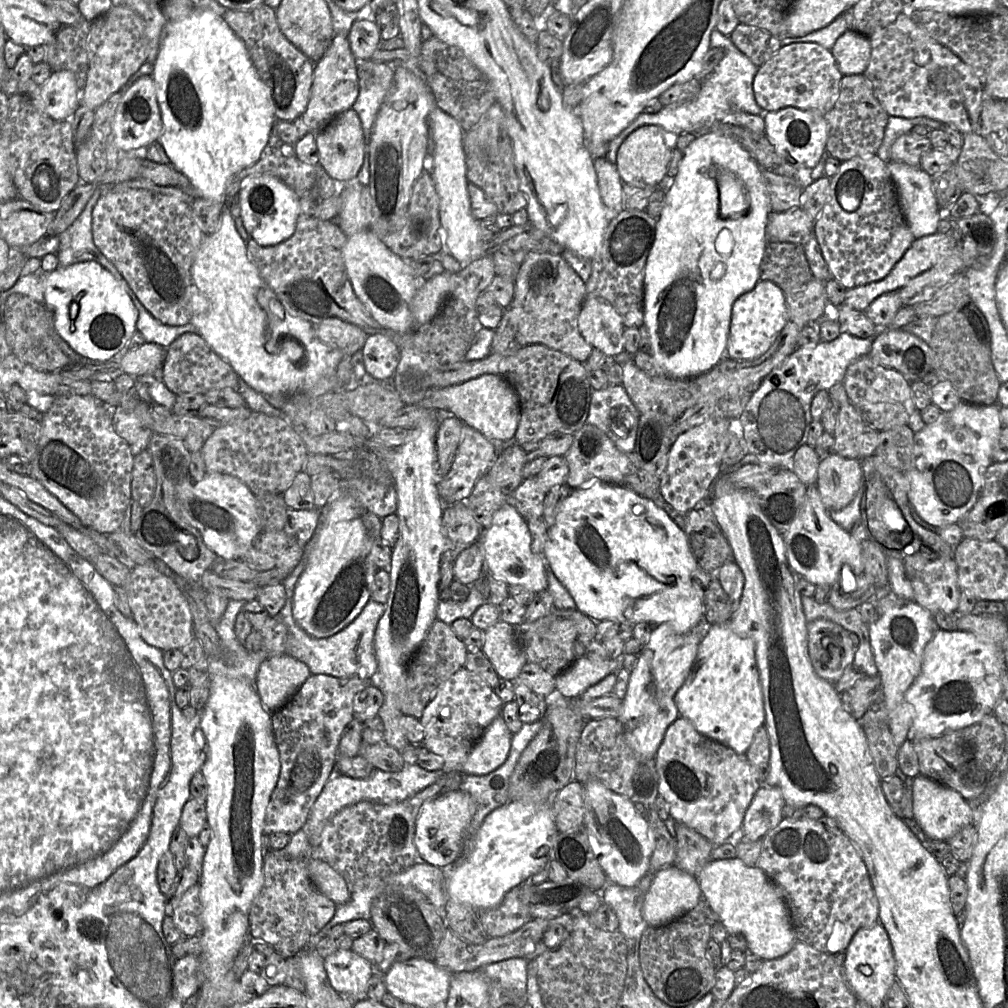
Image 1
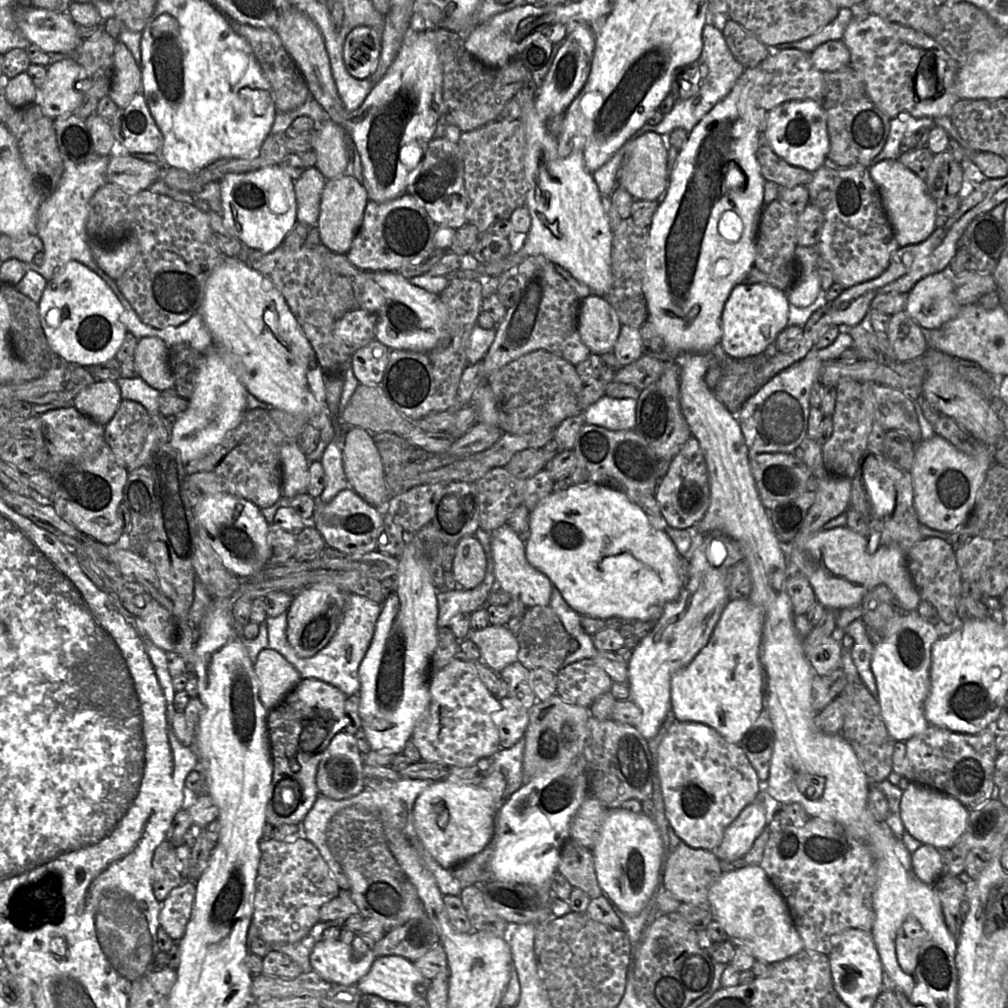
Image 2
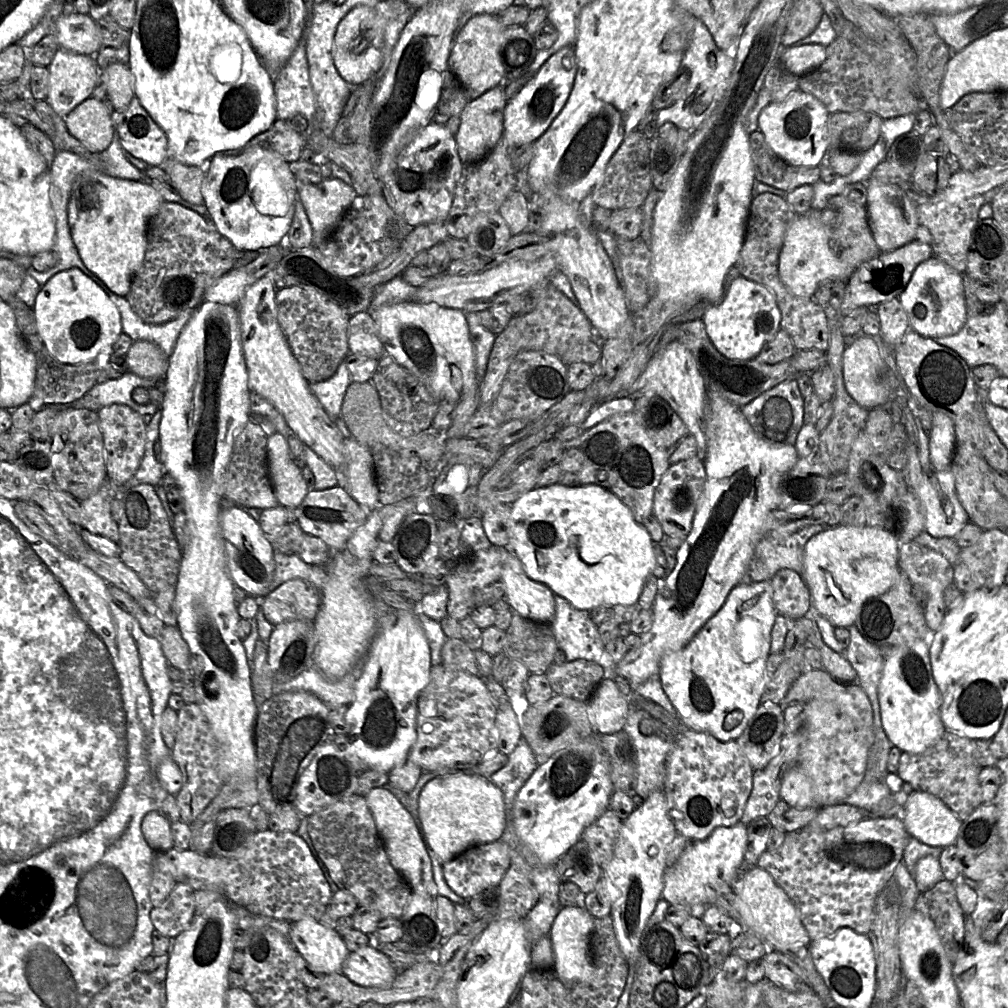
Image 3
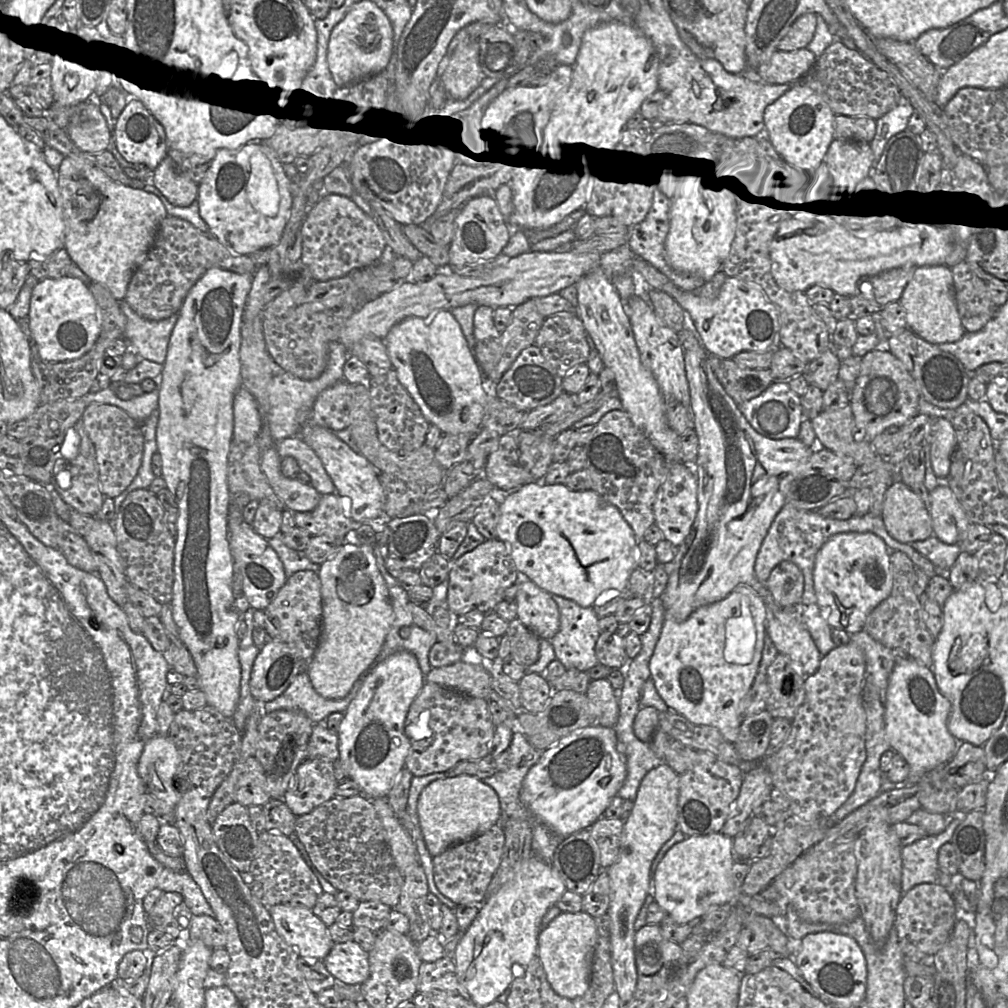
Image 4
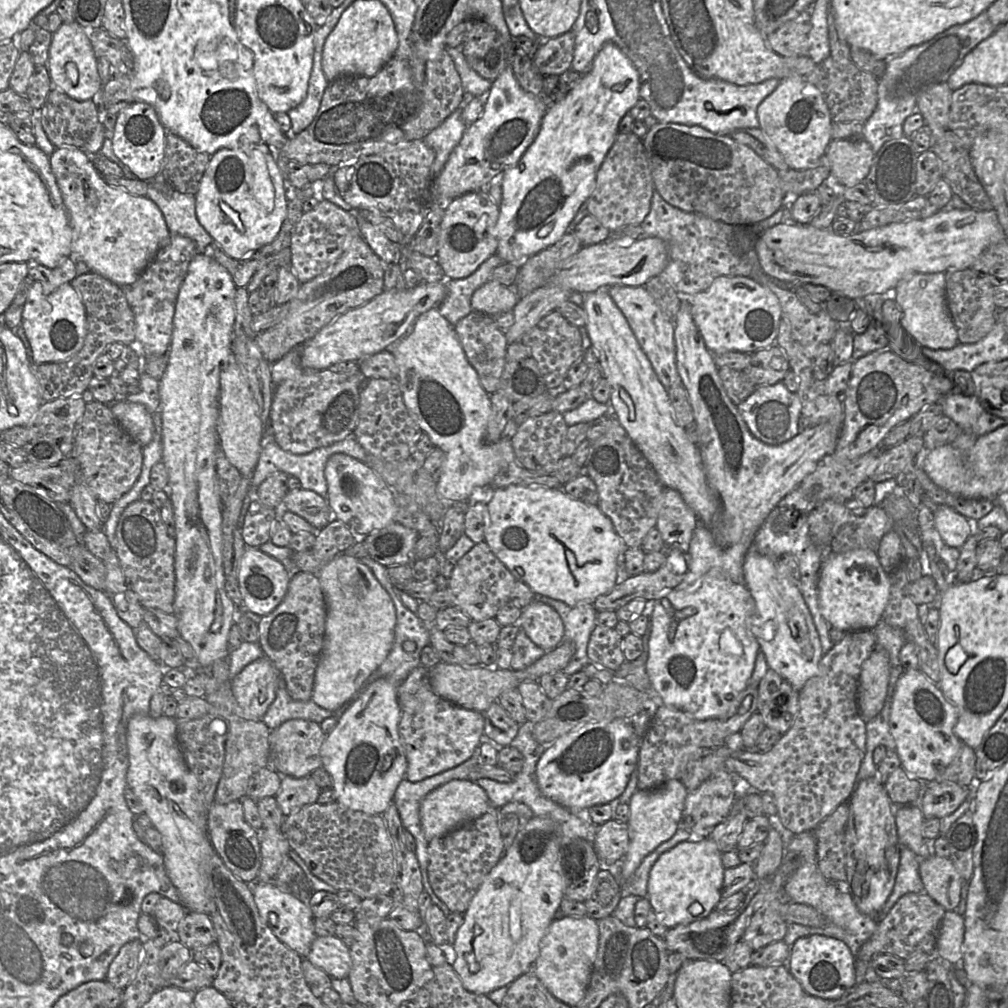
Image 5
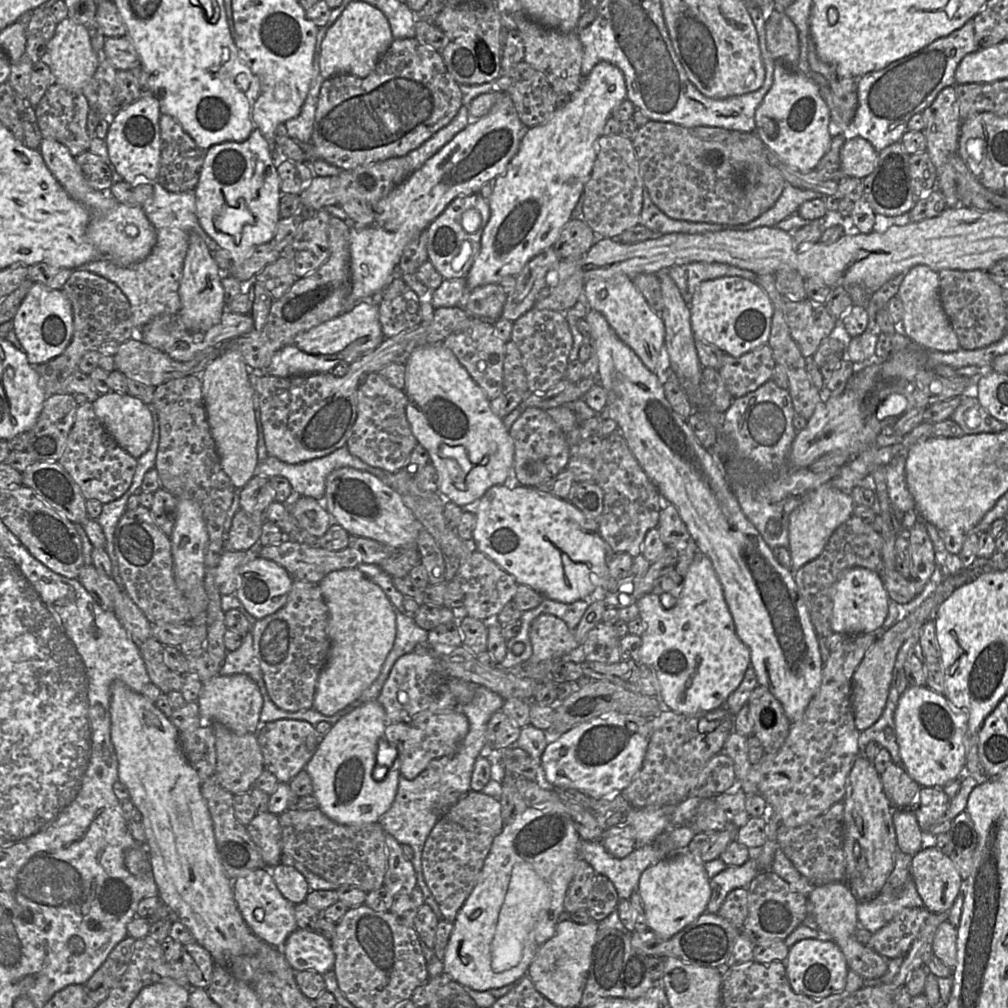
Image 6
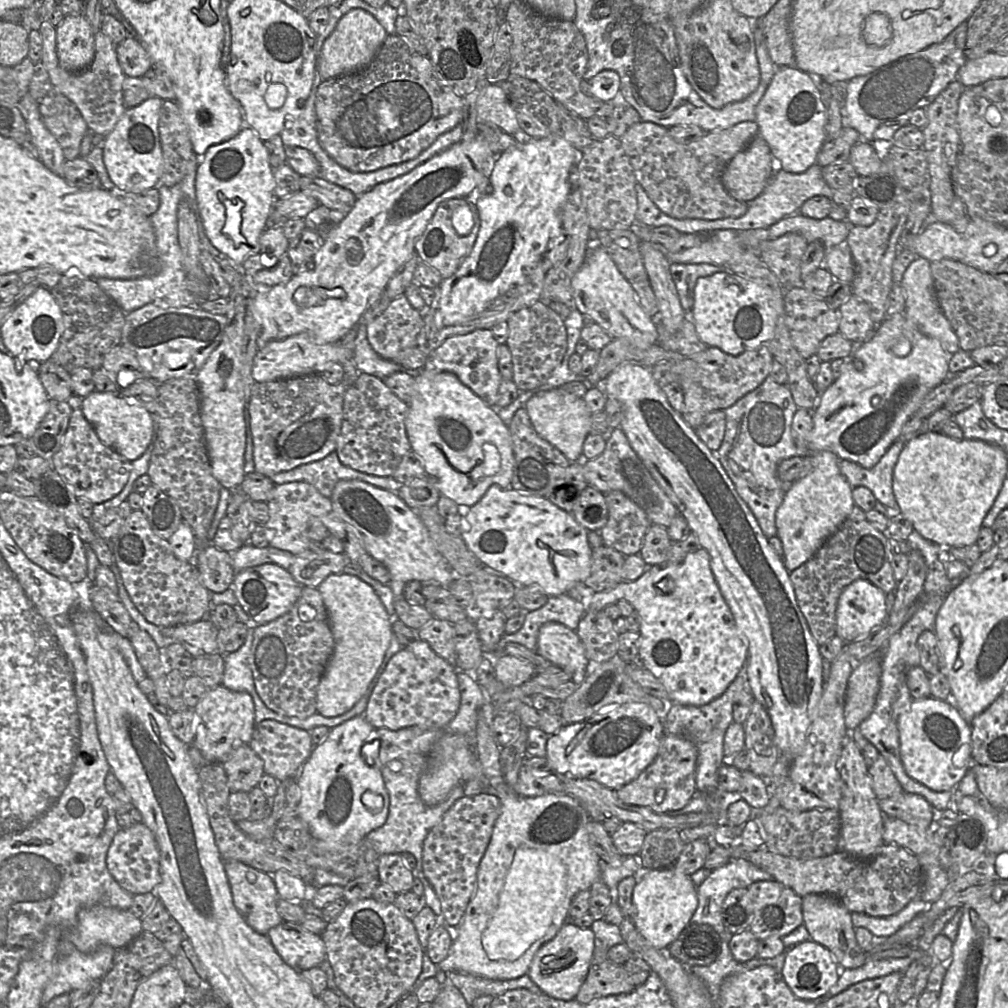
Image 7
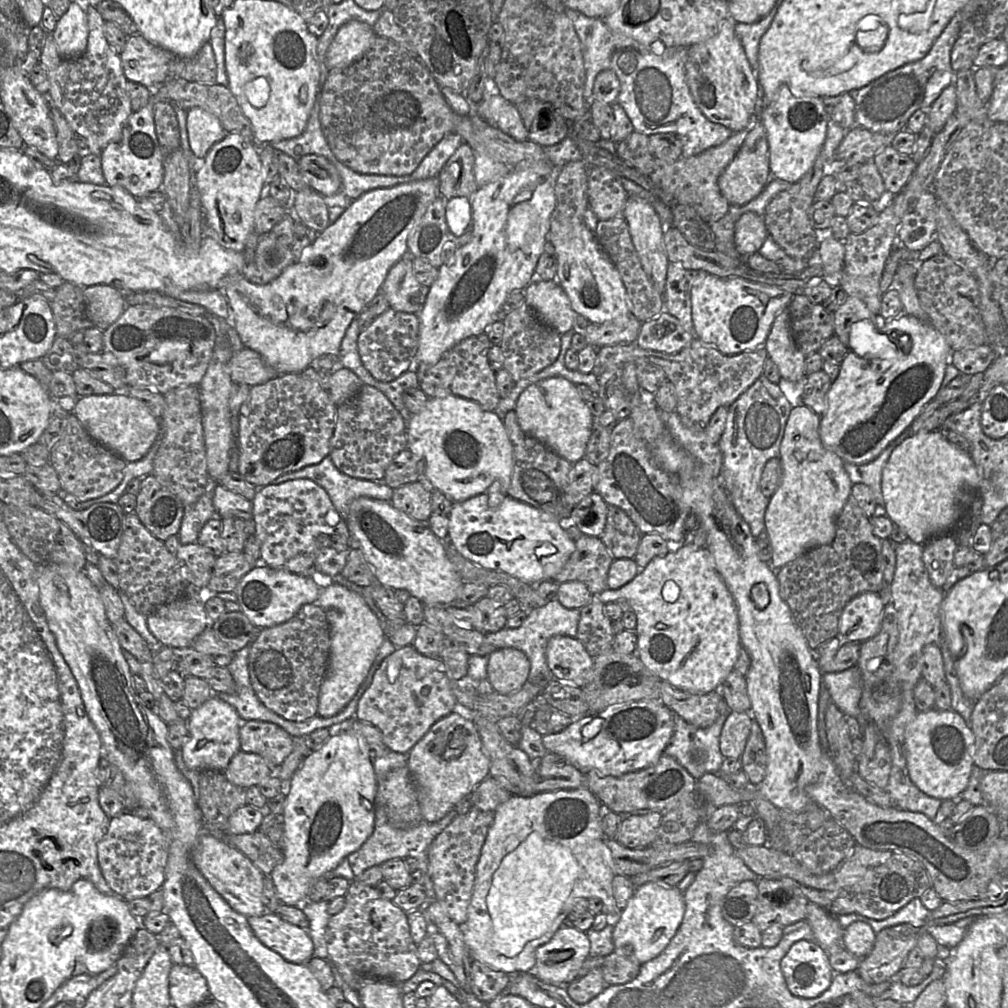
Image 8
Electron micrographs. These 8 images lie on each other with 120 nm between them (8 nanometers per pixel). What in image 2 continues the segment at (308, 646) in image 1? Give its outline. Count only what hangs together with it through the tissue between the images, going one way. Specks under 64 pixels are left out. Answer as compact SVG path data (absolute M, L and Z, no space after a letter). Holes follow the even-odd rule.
M346 594L345 610L336 632L328 644L312 657L299 657L289 644L286 634L286 612L276 617L267 617L264 622L267 626L267 648L282 654L298 670L301 679L314 678L324 681L337 687L349 697L359 692L358 669L371 643L382 605L359 594Z

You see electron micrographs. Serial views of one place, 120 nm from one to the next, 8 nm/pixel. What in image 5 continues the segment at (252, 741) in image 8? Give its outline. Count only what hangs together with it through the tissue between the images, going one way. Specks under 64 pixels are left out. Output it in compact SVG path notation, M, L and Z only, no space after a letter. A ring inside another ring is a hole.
M292 719L272 729L269 733L269 763L268 767L280 775L295 778L305 777L317 768L322 767L320 750L326 734L320 725L305 719Z

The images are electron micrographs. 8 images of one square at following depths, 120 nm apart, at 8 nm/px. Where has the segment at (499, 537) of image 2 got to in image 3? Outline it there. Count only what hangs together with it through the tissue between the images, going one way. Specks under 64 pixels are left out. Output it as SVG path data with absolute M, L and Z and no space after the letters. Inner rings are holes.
M511 550L503 564L501 580L506 585L506 596L514 613L536 622L552 623L556 613L553 591L529 578Z

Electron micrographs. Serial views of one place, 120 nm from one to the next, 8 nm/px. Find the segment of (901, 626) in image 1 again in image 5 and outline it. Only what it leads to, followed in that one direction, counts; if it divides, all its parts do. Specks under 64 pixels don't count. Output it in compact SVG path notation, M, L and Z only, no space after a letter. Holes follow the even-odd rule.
M907 670L898 679L890 710L890 733L896 743L896 752L901 766L914 778L924 783L934 781L958 755L962 742L954 733L955 709L948 701L938 684L931 682L920 670Z

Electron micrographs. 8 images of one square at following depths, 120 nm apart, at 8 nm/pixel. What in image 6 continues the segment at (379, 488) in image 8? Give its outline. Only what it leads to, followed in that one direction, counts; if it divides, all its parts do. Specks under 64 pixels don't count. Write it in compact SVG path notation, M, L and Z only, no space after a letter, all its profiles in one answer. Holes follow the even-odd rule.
M346 445L326 456L314 458L297 464L288 464L276 457L268 455L268 457L263 462L258 463L255 469L255 475L285 477L290 482L292 490L296 496L310 496L318 501L324 501L327 476L333 470L343 467L352 467L360 471L368 472L378 477L379 479L385 477L380 468L370 466L361 459L353 456L349 452Z

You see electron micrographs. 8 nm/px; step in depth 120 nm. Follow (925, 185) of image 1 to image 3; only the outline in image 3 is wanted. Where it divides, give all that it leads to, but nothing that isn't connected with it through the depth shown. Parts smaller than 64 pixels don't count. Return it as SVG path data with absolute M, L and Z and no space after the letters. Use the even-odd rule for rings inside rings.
M869 178L866 181L866 188L867 220L880 252L895 250L913 241L919 226L917 204L907 196L904 187Z

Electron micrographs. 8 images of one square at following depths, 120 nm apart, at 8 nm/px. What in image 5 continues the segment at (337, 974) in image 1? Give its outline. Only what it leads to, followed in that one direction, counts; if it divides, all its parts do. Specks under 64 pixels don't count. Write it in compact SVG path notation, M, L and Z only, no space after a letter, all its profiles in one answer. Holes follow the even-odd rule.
M254 881L248 884L252 885L253 898L263 921L283 944L306 959L311 945L317 937L314 928L315 917L307 901L270 883Z

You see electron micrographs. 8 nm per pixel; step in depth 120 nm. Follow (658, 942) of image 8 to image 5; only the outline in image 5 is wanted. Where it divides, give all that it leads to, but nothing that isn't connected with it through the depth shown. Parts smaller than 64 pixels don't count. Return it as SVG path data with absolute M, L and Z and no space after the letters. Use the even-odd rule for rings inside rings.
M692 838L663 853L650 871L647 888L657 919L671 929L707 917L721 900L724 871L722 853L710 838Z

